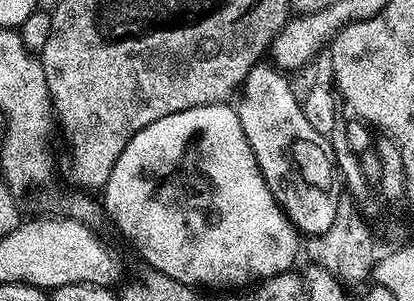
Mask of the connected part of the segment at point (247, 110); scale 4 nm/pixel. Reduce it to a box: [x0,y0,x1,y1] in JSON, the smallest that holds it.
[238,65,338,236]

